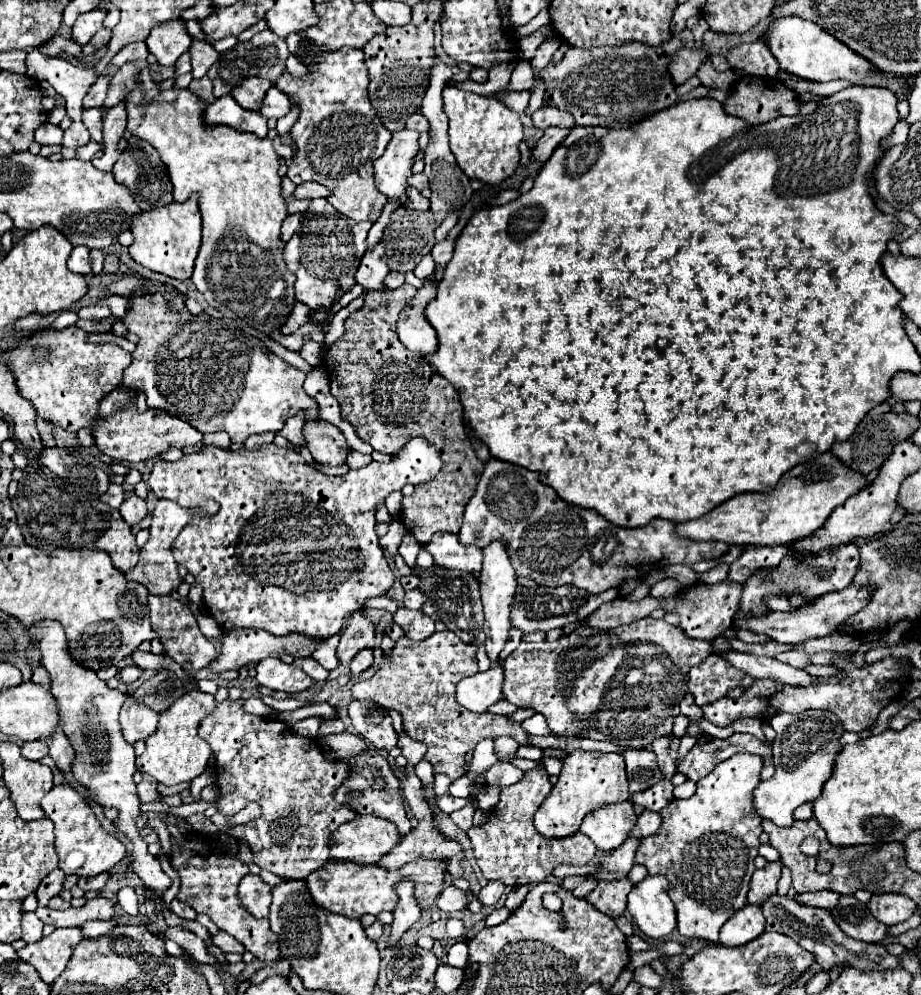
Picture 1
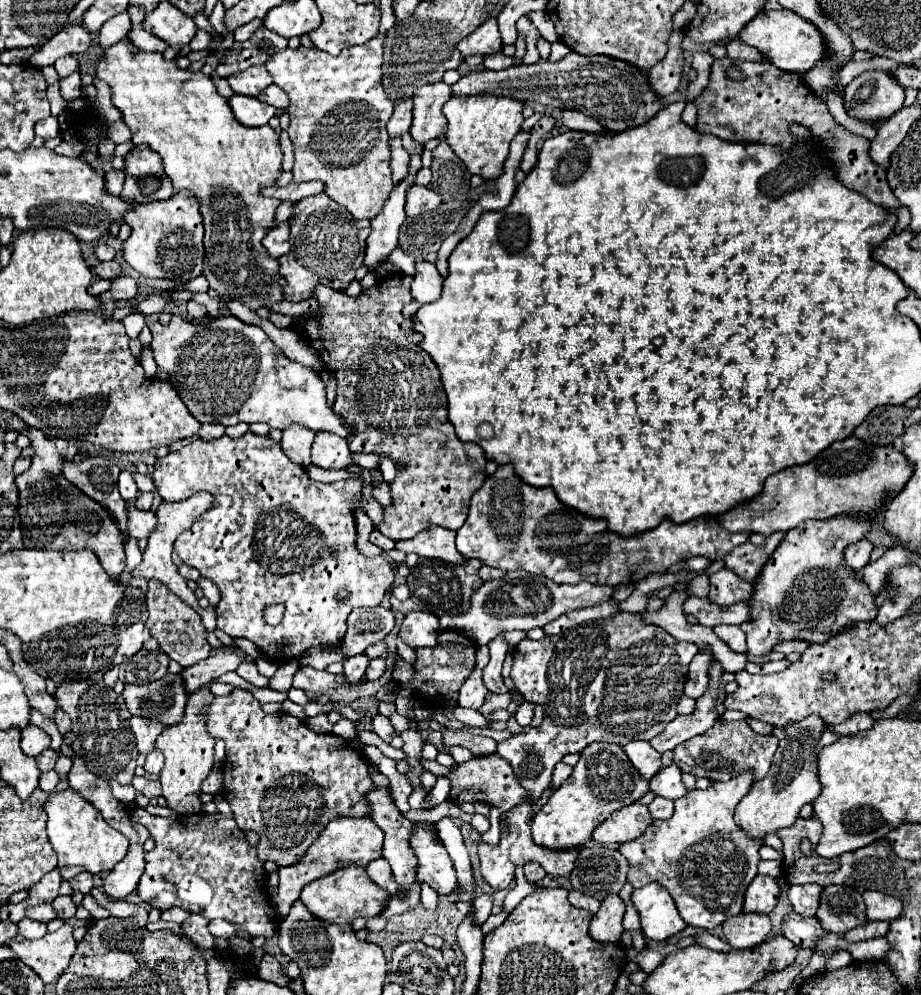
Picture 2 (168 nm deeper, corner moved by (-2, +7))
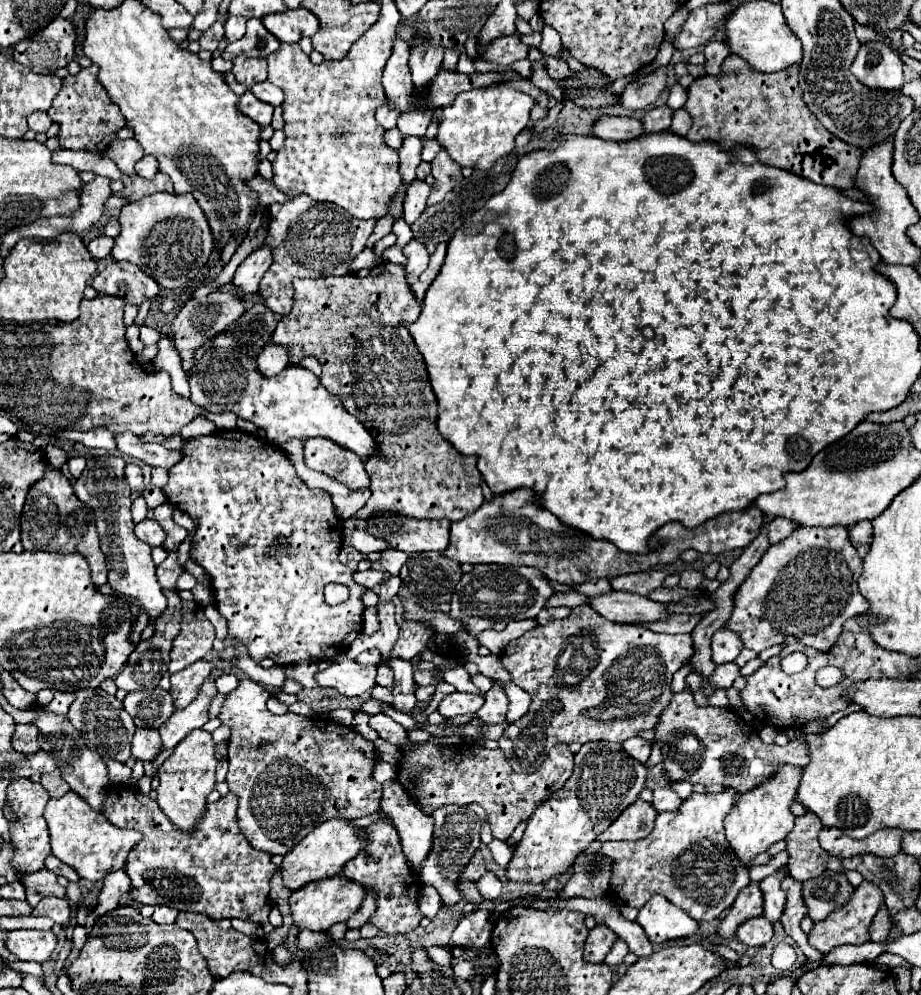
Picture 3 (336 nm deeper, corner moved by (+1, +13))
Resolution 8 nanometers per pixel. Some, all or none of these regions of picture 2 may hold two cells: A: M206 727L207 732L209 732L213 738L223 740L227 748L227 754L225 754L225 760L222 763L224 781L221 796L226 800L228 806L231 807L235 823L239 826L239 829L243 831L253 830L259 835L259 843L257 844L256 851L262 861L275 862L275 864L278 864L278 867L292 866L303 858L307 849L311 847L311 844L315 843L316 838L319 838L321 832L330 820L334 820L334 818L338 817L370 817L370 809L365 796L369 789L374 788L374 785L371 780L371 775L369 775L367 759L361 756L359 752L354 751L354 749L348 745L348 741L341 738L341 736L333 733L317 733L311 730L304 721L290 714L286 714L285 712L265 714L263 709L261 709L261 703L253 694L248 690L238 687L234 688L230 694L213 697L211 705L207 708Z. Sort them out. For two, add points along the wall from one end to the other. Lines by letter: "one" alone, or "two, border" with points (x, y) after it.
A: one

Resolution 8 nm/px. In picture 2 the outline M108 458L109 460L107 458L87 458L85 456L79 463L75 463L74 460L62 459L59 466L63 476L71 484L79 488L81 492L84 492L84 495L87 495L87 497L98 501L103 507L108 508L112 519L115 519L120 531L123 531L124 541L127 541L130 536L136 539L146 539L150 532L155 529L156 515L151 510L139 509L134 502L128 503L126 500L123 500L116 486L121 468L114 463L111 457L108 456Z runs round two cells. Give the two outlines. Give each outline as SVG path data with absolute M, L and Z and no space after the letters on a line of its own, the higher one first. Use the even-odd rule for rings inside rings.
M87 458L75 463L74 460L62 459L60 463L63 476L79 488L84 495L98 501L103 507L108 508L112 519L123 531L124 541L129 538L127 531L127 506L117 489L117 480L120 474L120 466L114 460L107 458Z
M134 502L127 506L127 531L129 537L146 539L156 526L156 515L151 510L141 510Z

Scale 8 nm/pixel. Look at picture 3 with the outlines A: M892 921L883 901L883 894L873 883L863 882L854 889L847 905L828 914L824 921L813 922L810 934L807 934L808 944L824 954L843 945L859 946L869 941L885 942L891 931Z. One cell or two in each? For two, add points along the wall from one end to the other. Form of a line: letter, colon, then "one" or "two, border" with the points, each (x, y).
A: two, border (883, 901), (879, 905), (868, 929), (871, 940)

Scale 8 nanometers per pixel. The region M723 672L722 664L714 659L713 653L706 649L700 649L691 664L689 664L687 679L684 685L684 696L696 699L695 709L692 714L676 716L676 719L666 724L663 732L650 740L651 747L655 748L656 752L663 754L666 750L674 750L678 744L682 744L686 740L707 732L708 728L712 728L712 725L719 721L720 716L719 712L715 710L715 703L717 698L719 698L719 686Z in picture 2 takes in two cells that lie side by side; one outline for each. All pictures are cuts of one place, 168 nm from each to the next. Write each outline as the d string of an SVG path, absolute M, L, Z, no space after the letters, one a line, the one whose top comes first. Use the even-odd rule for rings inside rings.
M700 649L695 655L691 664L689 664L687 679L684 685L684 696L691 699L698 699L705 693L708 685L708 671L712 660L713 653L706 649Z
M716 659L712 660L708 671L708 685L704 694L696 699L692 714L678 715L668 722L660 734L650 740L652 748L663 754L666 750L674 750L678 744L686 742L699 734L707 732L715 722L719 721L719 712L715 710L715 703L719 698L719 686L724 669Z

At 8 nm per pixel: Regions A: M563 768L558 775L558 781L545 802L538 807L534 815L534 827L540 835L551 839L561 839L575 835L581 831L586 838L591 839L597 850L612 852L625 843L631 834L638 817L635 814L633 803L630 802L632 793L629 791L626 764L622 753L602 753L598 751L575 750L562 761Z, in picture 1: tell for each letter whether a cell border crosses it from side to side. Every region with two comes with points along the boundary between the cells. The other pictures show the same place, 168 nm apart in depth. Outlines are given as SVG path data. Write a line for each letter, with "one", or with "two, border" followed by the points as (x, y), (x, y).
A: two, border (629, 802), (615, 802), (612, 805), (593, 810), (582, 820), (579, 827), (580, 830)

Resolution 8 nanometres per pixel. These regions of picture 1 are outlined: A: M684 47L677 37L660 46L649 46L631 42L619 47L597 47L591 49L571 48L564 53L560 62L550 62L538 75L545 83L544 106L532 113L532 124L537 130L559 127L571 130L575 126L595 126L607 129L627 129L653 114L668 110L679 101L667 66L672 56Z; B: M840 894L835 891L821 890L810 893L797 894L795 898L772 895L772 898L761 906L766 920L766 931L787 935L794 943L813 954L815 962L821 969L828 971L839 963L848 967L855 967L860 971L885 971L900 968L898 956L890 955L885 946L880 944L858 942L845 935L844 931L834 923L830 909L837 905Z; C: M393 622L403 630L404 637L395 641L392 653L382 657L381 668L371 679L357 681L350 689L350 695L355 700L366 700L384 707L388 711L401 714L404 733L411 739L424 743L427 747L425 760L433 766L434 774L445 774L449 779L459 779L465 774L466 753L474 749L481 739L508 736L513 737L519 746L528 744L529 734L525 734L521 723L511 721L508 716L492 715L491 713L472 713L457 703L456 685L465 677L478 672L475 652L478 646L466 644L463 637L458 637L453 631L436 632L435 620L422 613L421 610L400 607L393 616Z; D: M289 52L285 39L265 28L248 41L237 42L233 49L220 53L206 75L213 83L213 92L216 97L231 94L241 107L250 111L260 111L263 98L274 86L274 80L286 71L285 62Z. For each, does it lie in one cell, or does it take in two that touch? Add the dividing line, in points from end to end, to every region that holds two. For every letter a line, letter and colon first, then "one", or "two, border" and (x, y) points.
A: two, border (544, 106), (555, 106), (566, 110), (573, 117), (576, 125)
B: two, border (794, 898), (802, 905), (829, 910)
C: two, border (435, 632), (420, 641), (414, 641), (404, 636)
D: two, border (273, 82), (263, 76), (249, 76), (241, 81), (231, 93)

